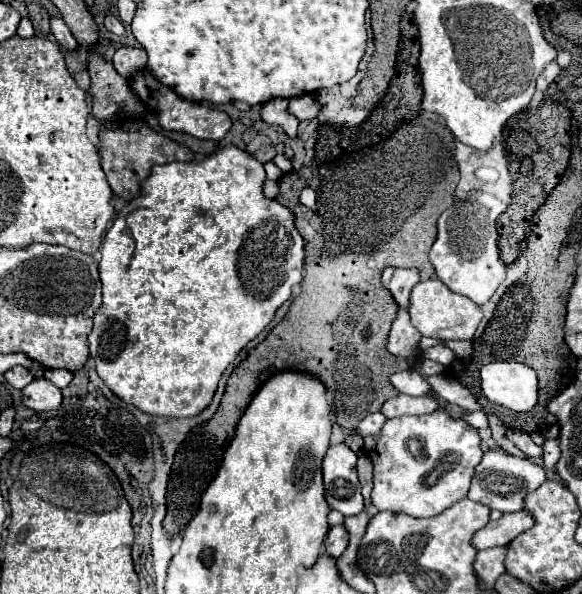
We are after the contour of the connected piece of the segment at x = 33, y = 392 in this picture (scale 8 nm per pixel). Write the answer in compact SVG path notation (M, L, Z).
M39 377L23 389L23 405L37 413L55 411L61 405L61 389Z

